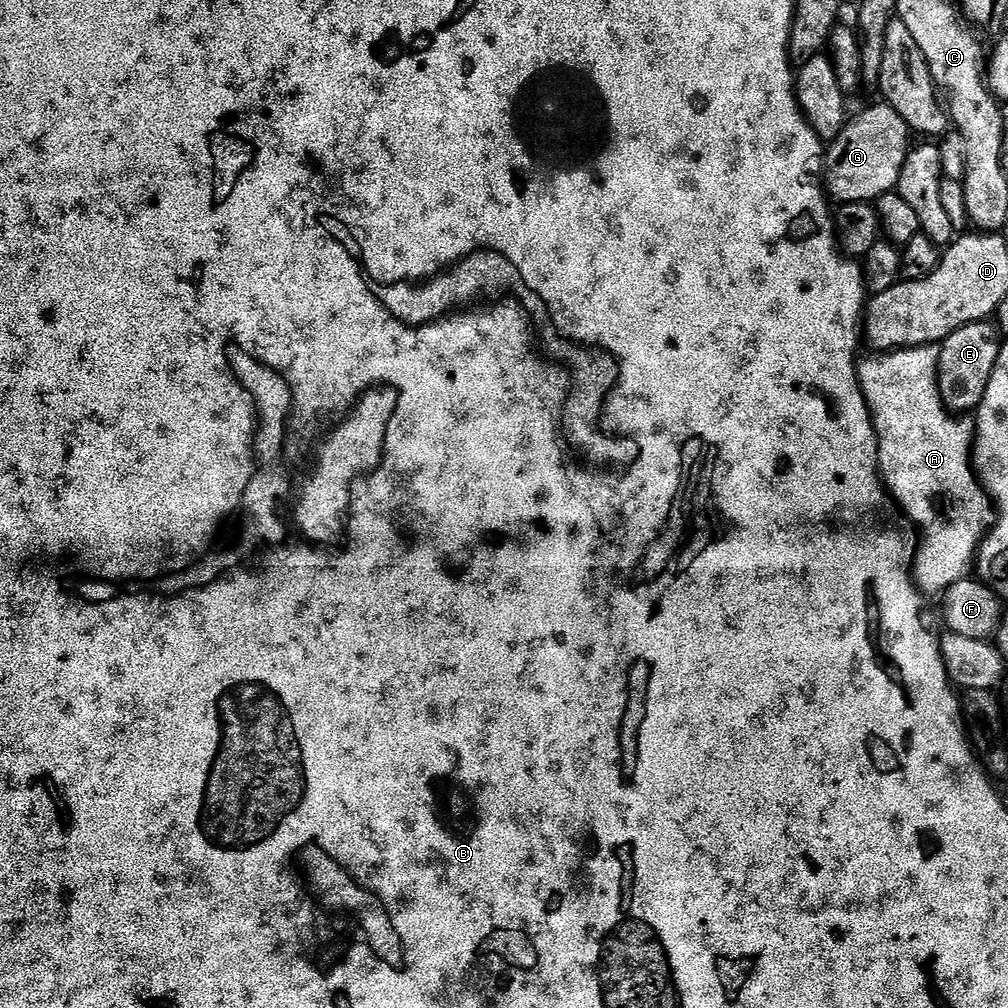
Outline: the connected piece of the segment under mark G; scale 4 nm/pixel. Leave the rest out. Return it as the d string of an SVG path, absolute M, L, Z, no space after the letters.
M877 102L876 105L868 107L853 119L851 117L826 148L822 183L827 195L837 205L841 205L856 201L869 203L875 201L882 194L893 191L910 147L908 136L910 137L908 125L889 104Z

